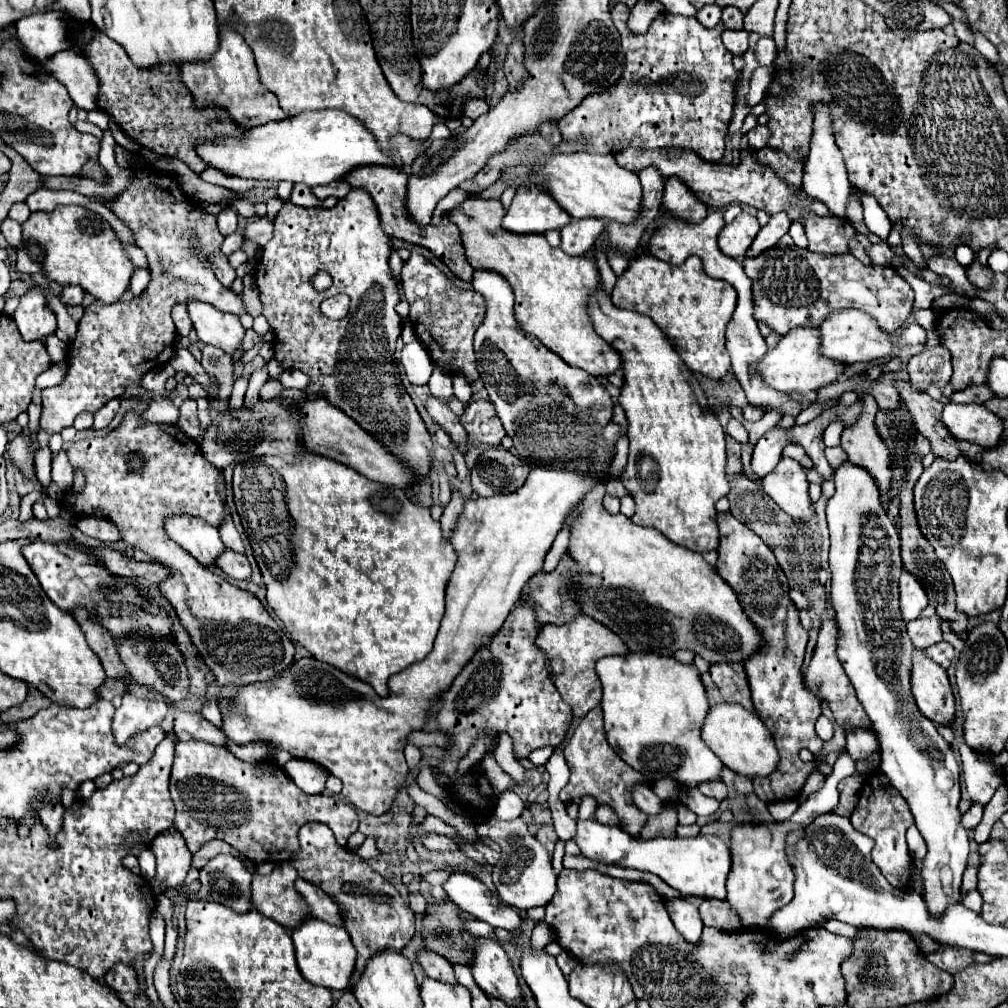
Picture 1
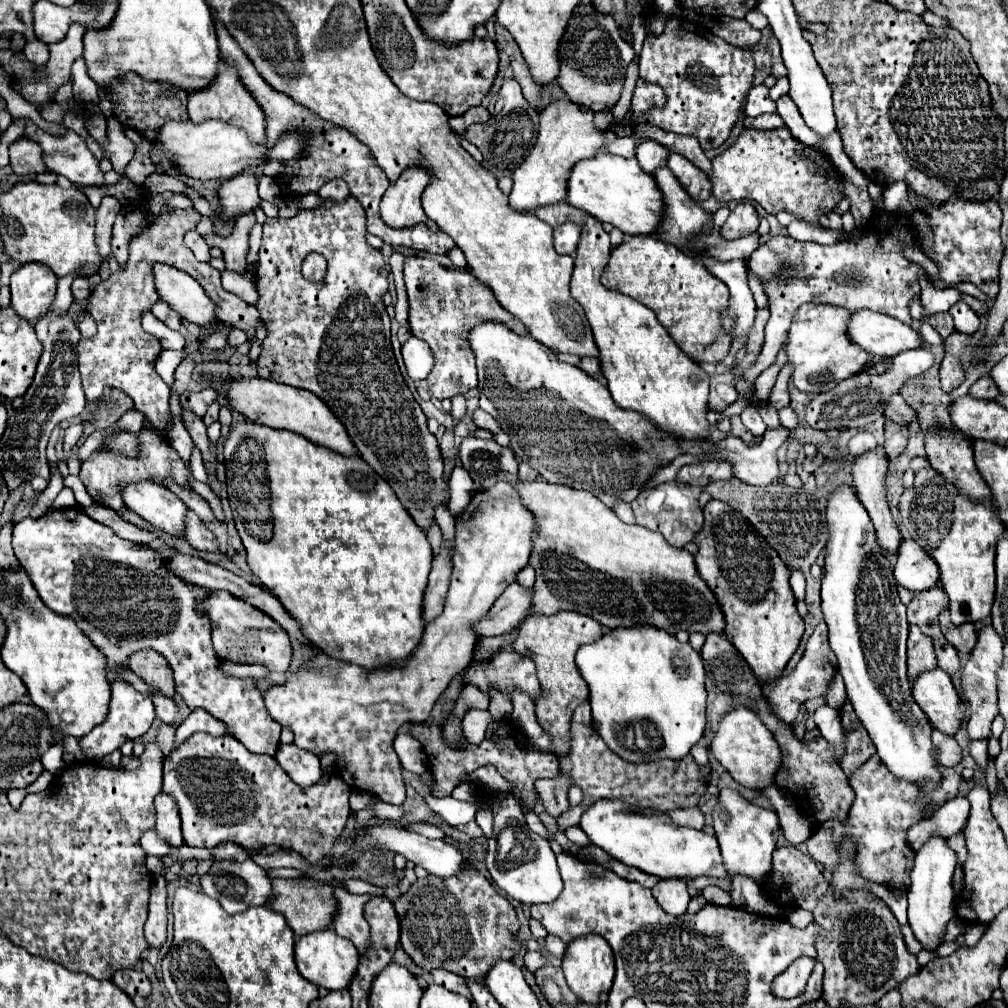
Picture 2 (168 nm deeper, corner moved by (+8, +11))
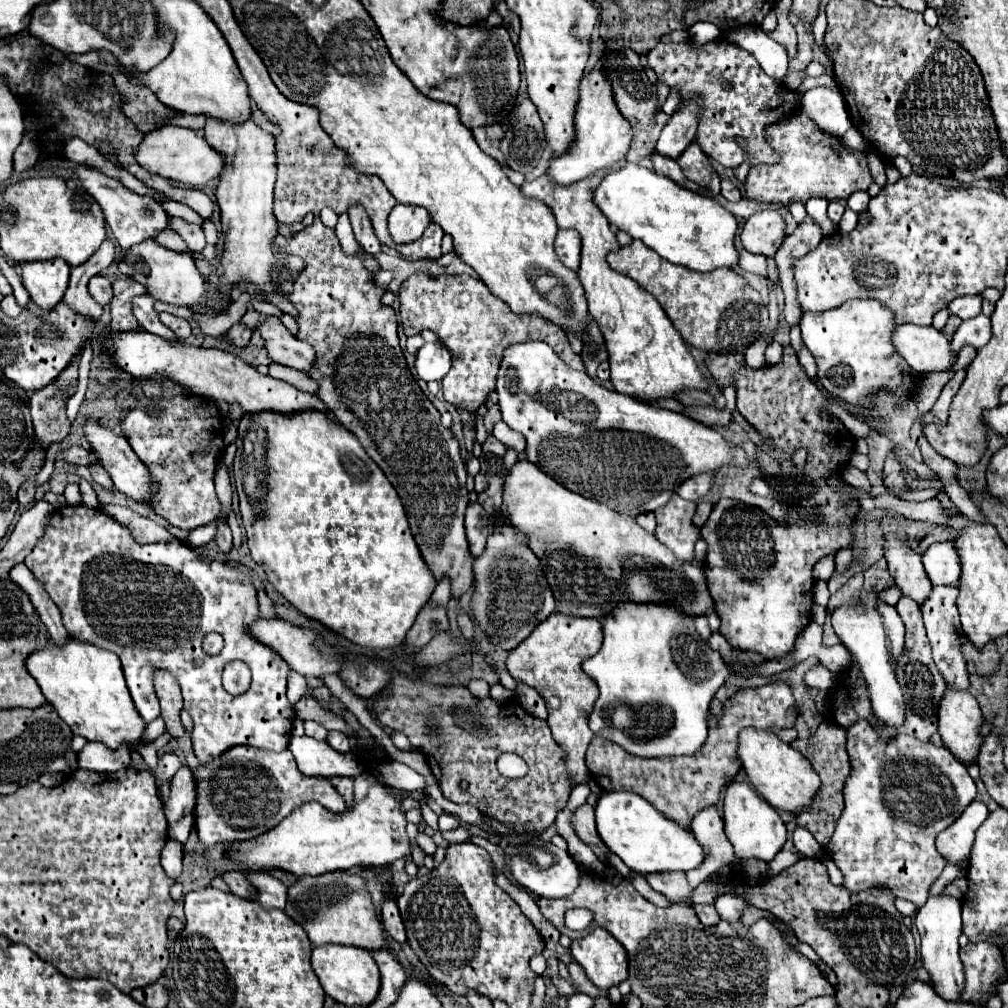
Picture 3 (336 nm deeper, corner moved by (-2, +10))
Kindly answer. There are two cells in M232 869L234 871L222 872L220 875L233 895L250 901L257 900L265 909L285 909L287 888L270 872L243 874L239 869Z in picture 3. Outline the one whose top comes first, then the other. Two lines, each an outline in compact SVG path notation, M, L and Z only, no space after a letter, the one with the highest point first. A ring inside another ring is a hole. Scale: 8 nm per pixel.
M232 868L234 871L220 873L222 879L228 884L233 895L246 898L250 901L257 900L257 889L251 886L248 878L241 870Z
M270 872L246 873L251 886L257 889L257 901L265 909L285 909L287 888Z

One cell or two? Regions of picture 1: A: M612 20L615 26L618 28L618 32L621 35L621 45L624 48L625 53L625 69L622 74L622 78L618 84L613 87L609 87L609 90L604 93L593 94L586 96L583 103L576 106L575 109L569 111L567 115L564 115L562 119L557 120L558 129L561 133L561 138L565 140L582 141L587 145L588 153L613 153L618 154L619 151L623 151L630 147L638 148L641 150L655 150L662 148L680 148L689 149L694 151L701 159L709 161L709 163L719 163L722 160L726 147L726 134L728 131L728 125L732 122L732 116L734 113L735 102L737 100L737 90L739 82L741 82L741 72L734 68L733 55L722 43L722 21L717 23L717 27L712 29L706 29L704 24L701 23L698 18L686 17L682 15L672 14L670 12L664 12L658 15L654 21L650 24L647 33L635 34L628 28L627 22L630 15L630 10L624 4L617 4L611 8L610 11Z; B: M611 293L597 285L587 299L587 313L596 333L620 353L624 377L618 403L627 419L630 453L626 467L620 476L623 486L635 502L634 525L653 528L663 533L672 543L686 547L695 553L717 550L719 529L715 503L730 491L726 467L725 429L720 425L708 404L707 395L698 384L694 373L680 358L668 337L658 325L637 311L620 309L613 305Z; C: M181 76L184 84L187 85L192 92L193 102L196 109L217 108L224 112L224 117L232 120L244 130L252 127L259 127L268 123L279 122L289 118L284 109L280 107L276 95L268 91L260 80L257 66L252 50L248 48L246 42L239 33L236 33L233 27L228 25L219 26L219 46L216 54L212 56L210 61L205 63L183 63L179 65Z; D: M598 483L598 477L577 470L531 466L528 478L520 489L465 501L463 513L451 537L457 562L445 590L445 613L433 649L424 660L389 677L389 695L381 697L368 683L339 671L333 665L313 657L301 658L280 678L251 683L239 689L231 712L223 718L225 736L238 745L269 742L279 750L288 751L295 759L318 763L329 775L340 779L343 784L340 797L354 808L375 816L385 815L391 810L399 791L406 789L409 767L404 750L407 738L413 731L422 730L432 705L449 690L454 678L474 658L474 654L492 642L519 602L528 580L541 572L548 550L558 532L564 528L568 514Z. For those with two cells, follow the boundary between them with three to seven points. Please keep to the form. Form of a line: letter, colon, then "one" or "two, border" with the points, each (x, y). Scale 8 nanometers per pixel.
A: one
B: one
C: one
D: one

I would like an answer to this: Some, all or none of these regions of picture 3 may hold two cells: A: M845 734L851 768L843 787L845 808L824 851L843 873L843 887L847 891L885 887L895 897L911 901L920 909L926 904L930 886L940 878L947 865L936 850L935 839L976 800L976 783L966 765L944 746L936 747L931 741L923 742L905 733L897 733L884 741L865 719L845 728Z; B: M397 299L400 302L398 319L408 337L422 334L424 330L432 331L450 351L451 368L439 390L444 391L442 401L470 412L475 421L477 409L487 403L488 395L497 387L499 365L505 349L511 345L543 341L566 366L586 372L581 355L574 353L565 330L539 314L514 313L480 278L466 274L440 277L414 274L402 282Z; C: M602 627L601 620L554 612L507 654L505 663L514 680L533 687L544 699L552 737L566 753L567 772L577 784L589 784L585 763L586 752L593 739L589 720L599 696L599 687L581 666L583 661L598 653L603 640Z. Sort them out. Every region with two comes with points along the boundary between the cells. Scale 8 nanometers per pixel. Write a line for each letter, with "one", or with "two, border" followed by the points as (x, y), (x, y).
A: one
B: one
C: one

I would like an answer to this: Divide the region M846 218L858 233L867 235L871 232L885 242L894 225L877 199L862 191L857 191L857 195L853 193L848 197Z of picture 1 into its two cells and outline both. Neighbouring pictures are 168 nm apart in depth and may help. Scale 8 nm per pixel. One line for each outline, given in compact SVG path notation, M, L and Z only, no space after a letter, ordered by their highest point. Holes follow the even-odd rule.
M857 191L857 195L859 203L863 207L863 221L866 228L876 237L886 242L888 235L890 235L890 230L893 228L893 222L872 195L862 191Z
M856 193L850 194L848 201L846 202L846 218L849 219L855 231L862 235L867 235L869 230L863 221L863 207L859 203L859 198Z

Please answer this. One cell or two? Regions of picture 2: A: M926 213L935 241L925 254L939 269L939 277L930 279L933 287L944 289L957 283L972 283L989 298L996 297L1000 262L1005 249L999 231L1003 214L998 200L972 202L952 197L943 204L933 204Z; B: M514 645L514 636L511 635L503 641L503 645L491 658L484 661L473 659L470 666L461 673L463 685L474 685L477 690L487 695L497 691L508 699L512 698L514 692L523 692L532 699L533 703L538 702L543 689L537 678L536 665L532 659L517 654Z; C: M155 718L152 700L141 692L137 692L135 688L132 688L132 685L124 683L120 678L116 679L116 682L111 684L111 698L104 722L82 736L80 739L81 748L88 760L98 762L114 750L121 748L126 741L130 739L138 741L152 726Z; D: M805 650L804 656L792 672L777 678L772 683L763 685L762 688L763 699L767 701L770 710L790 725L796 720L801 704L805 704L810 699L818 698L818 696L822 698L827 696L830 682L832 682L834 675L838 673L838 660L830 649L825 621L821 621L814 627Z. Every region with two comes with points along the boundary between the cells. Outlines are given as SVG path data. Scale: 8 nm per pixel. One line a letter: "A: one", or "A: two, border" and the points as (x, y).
A: one
B: one
C: one
D: one

